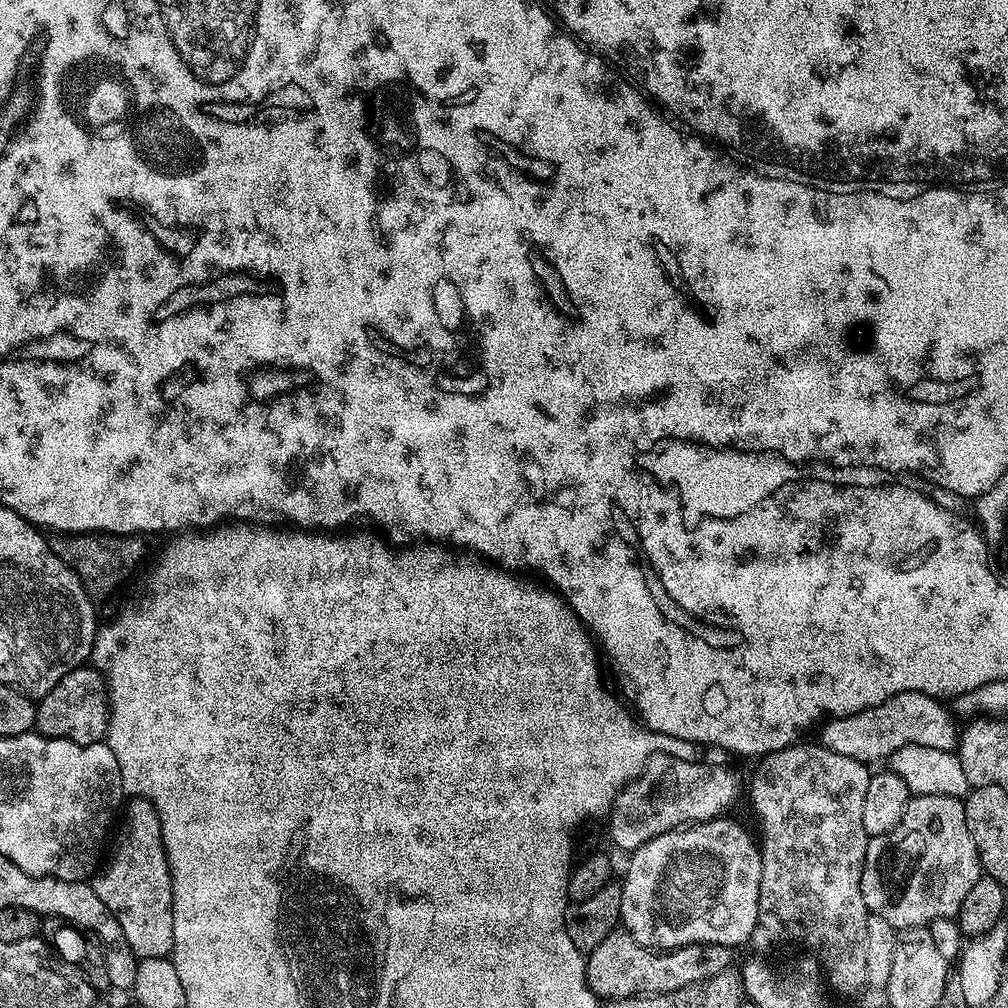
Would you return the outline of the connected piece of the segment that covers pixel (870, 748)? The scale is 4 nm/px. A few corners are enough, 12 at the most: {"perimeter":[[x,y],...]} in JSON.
{"perimeter":[[894,694],[829,719],[818,740],[869,766],[911,744],[956,752],[937,697]]}

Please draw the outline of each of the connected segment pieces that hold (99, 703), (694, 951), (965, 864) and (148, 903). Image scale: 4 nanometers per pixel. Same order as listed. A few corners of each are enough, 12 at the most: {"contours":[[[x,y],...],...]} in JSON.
{"contours":[[[94,666],[70,670],[36,705],[49,740],[98,744],[108,685]],[[606,934],[584,970],[601,1001],[657,996],[729,967],[726,944],[643,948]],[[909,799],[869,839],[869,913],[959,917],[981,874],[963,799]],[[149,800],[127,801],[91,881],[137,961],[171,957],[172,875]]]}

